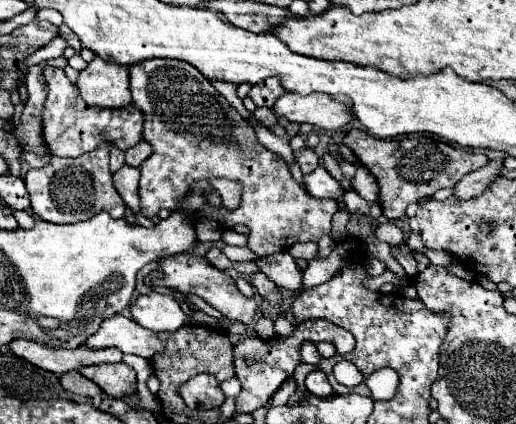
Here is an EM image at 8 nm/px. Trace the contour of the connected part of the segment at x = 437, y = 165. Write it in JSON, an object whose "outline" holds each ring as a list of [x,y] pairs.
{"outline":[[[351,130],[345,134],[343,144],[349,146],[357,160],[375,176],[379,184],[379,204],[383,216],[389,220],[401,218],[409,204],[419,202],[441,188],[453,188],[467,172],[473,172],[489,162],[485,154],[459,150],[453,144],[417,136],[377,140],[361,130]]]}

